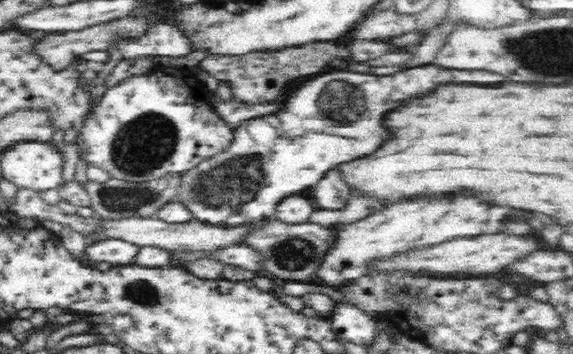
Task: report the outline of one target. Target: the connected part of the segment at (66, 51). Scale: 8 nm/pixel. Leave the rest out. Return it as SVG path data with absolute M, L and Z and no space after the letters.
M126 16L82 29L82 31L52 33L50 35L44 35L44 37L37 40L33 45L33 53L46 63L46 65L53 67L56 71L60 71L69 67L74 60L80 59L80 55L84 55L84 53L92 53L92 51L106 52L108 44L113 40L114 36L140 36L142 32L146 32L150 24L149 17L144 17L142 21L137 21L137 19L131 19L131 17Z

